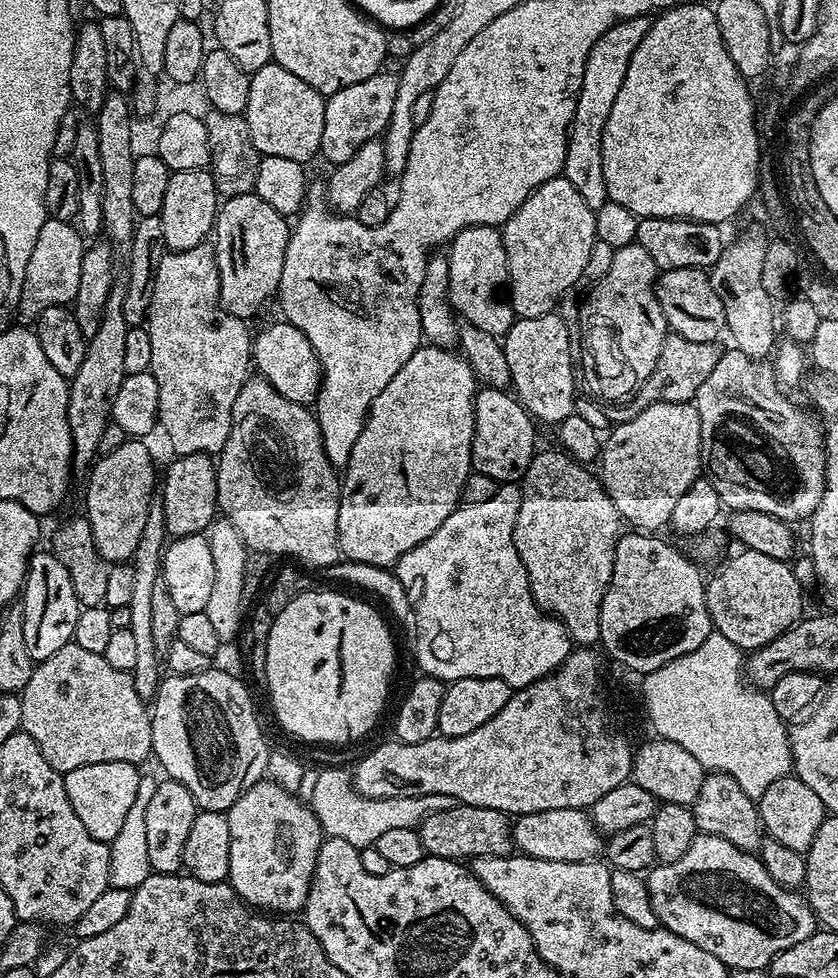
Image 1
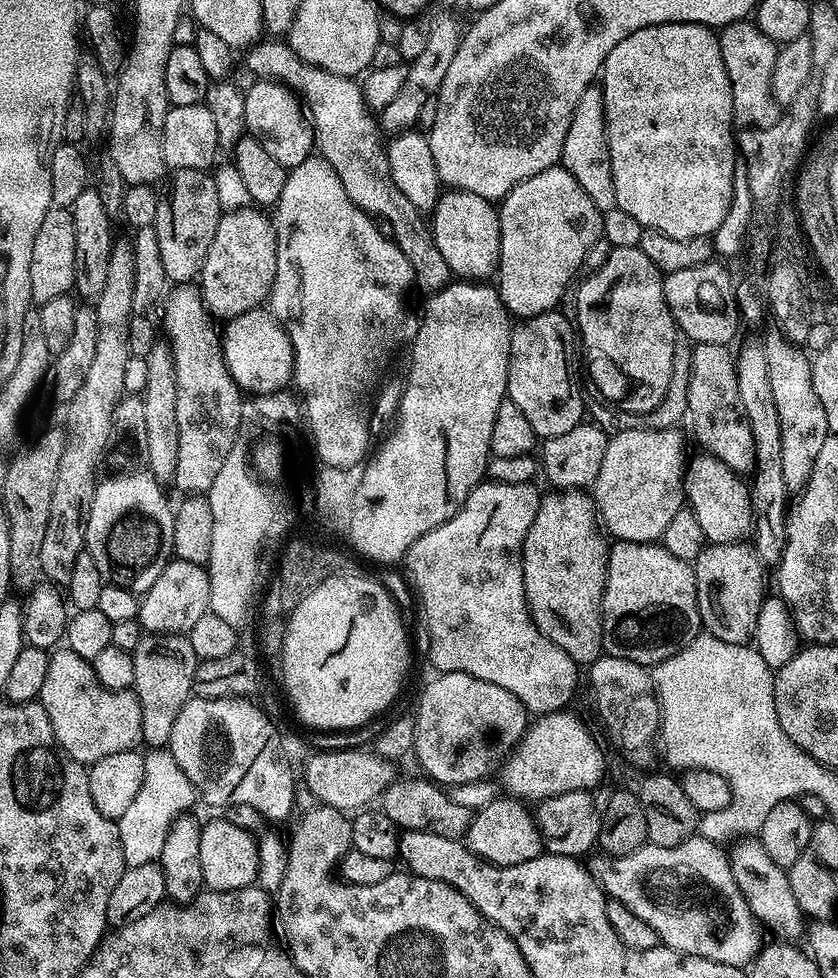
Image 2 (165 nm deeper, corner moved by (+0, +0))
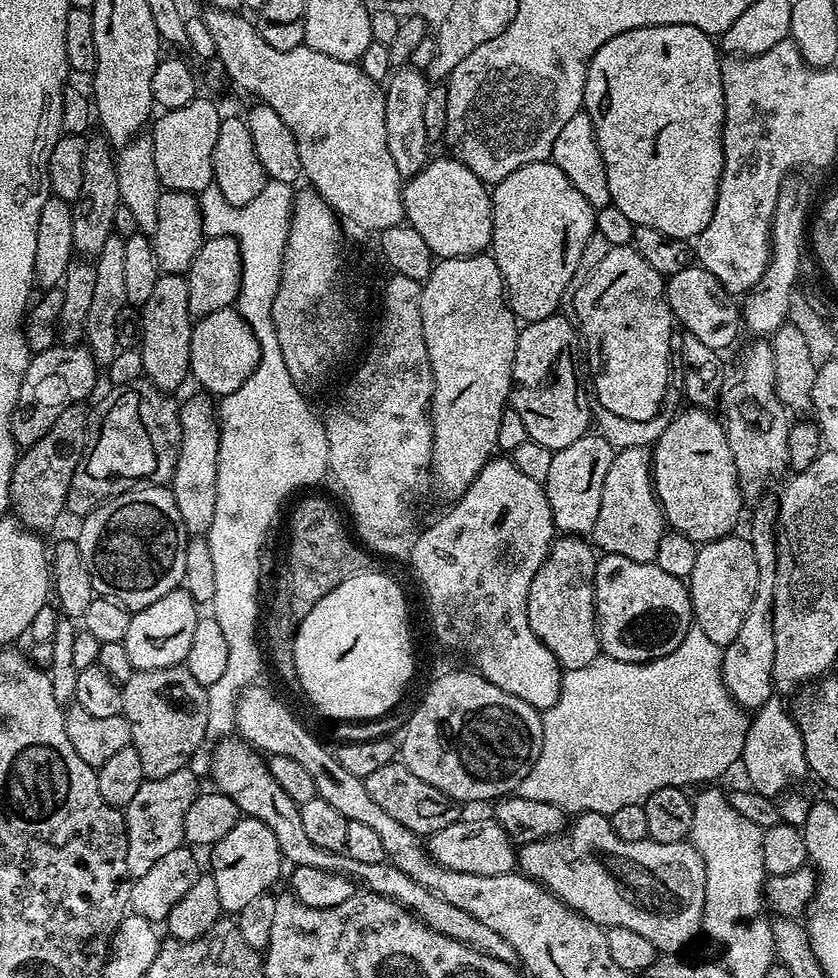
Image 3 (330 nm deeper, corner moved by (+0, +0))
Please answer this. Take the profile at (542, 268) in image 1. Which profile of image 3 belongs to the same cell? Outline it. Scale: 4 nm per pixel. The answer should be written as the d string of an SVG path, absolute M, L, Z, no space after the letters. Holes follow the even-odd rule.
M551 159L530 162L514 174L506 174L491 189L492 194L492 242L490 255L496 259L498 270L504 279L504 290L508 297L508 307L512 309L517 321L533 324L547 316L557 315L560 303L564 300L564 291L573 287L572 279L580 272L582 250L586 247L586 238L597 231L598 216L578 194L578 189L558 170Z

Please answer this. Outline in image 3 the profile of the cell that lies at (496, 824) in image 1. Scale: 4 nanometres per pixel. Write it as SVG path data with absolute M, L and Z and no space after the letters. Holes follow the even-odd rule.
M393 762L374 770L364 779L366 790L370 790L370 798L390 814L390 818L402 822L406 830L416 833L421 838L433 836L438 830L446 830L458 819L457 801L451 800L442 790L430 786L430 782L422 782L422 778L410 774L410 770L403 762Z

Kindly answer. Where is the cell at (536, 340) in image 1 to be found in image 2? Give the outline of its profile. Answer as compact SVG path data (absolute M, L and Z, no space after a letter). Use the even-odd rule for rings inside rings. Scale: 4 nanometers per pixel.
M560 310L543 312L537 316L530 316L519 321L520 324L511 329L512 337L510 338L510 362L508 363L508 395L507 399L514 402L514 406L518 406L518 410L522 410L522 414L526 414L526 422L530 422L530 426L536 431L537 437L547 438L549 436L557 436L558 434L566 434L566 430L574 430L574 426L582 423L586 416L586 404L584 408L584 396L580 393L580 384L576 381L576 372L572 369L572 340L574 344L574 324L571 319L568 320L560 313Z

